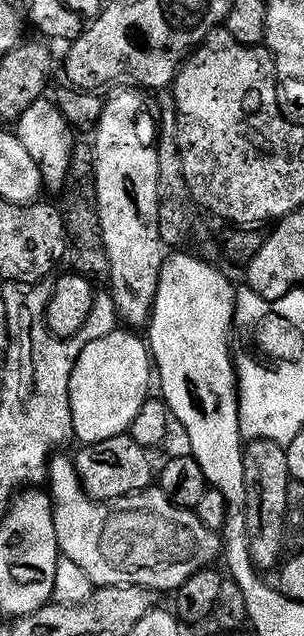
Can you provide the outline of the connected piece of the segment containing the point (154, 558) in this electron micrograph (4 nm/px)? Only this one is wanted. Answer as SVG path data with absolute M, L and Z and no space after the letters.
M65 454L54 455L47 469L47 491L53 501L58 551L64 559L78 563L91 578L94 587L141 585L156 592L172 593L181 588L187 579L220 559L223 552L222 537L203 526L196 511L172 506L160 488L148 488L110 503L92 501L81 486L76 463L70 457L68 460L61 455Z

